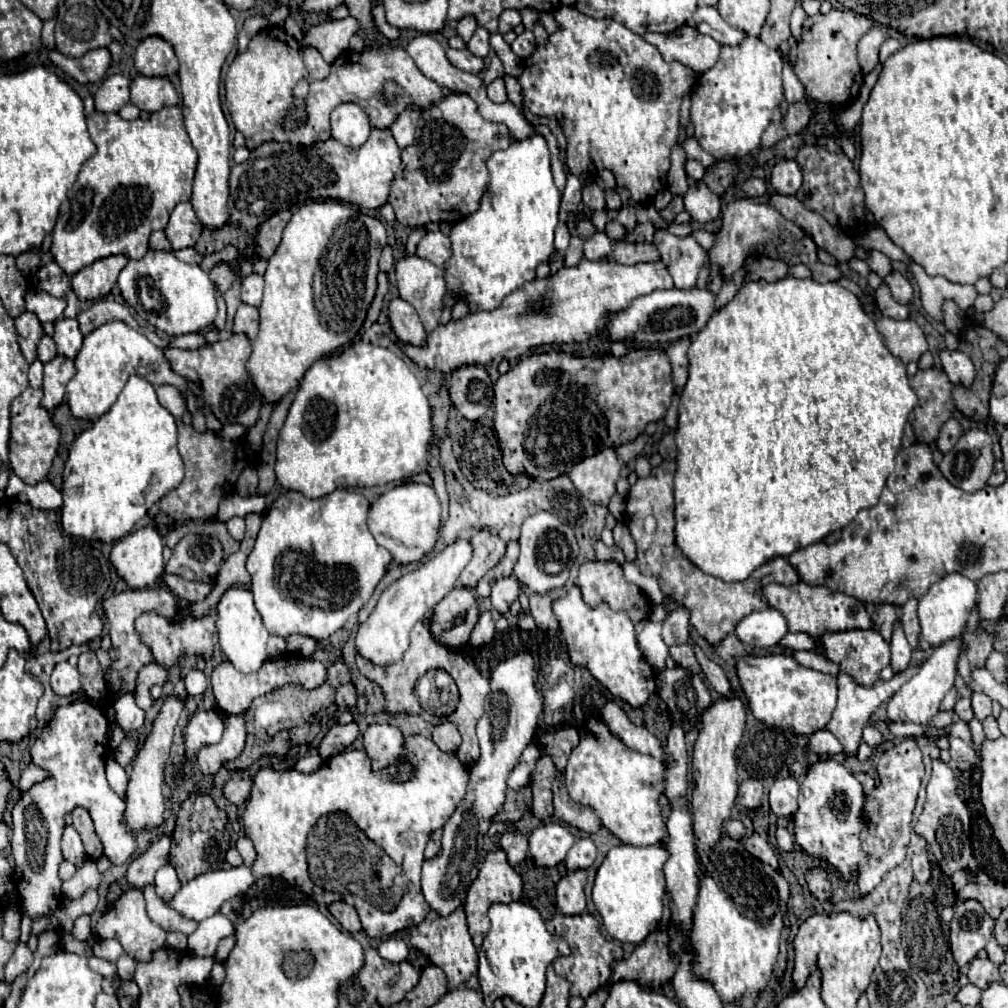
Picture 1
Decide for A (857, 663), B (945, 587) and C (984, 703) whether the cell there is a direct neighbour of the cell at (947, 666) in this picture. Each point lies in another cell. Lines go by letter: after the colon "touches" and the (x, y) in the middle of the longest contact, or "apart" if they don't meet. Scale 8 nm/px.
A: apart
B: touches (946, 641)
C: apart

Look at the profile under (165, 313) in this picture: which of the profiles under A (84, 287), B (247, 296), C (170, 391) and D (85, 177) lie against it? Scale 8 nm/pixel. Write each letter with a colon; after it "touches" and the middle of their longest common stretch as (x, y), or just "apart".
A: touches (120, 272)
B: apart
C: apart
D: touches (141, 257)

